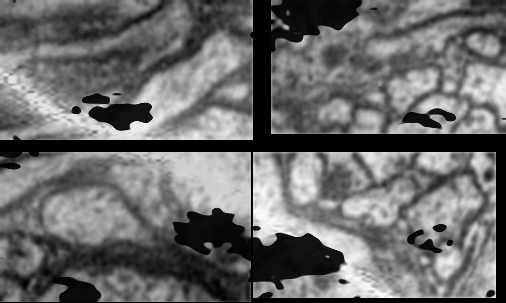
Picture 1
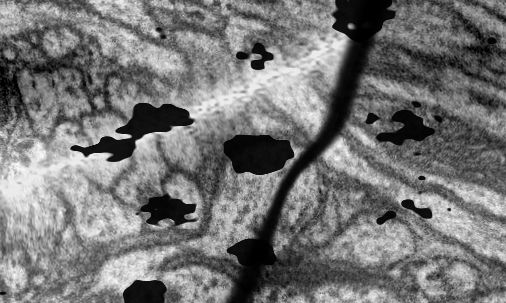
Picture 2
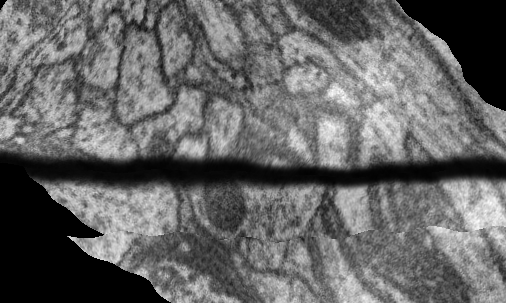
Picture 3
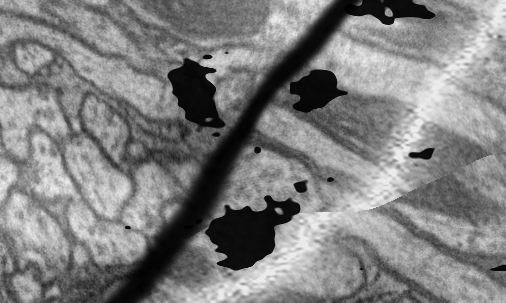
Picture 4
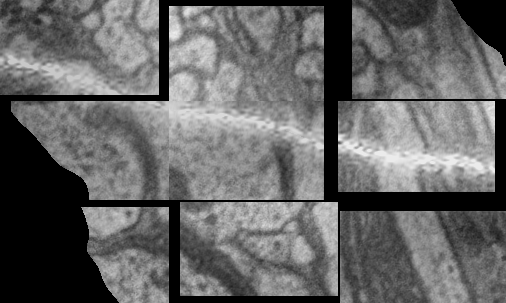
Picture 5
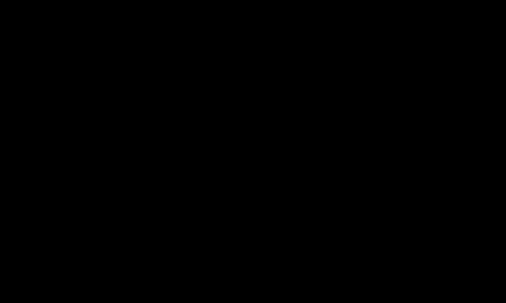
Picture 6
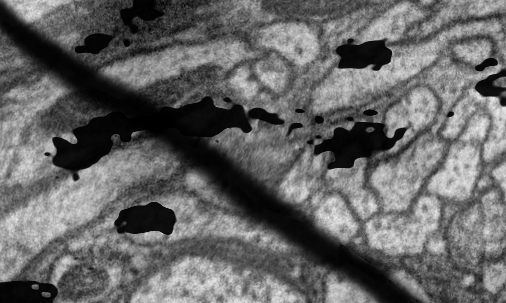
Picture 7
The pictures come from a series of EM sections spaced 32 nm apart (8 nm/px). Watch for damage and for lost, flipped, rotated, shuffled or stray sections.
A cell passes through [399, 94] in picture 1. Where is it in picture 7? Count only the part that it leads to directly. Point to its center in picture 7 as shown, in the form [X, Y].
[415, 112]

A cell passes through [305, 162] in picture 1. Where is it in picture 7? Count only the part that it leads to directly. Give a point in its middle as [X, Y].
[336, 228]

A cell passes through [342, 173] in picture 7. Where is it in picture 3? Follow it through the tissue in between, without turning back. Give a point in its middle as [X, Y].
[188, 110]

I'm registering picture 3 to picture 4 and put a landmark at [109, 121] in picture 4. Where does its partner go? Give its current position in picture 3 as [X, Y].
[178, 35]

